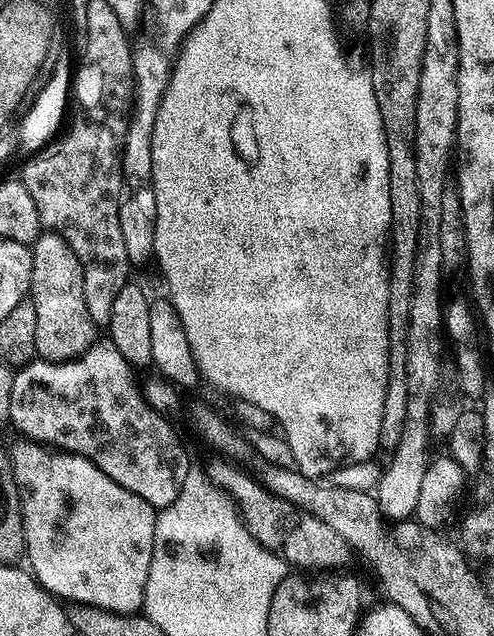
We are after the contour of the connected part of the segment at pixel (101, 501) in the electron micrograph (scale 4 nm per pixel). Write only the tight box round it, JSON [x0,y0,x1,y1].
[19,480,151,614]

